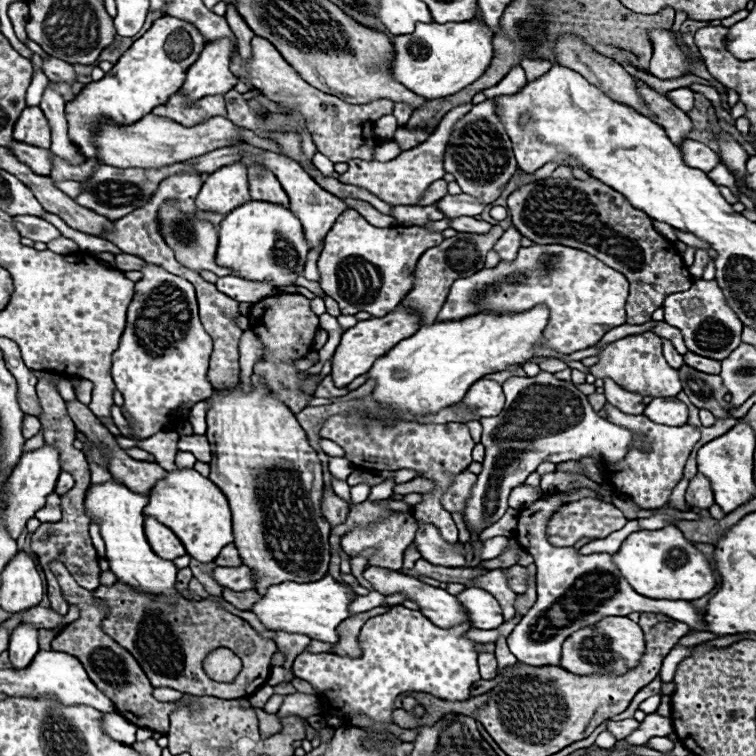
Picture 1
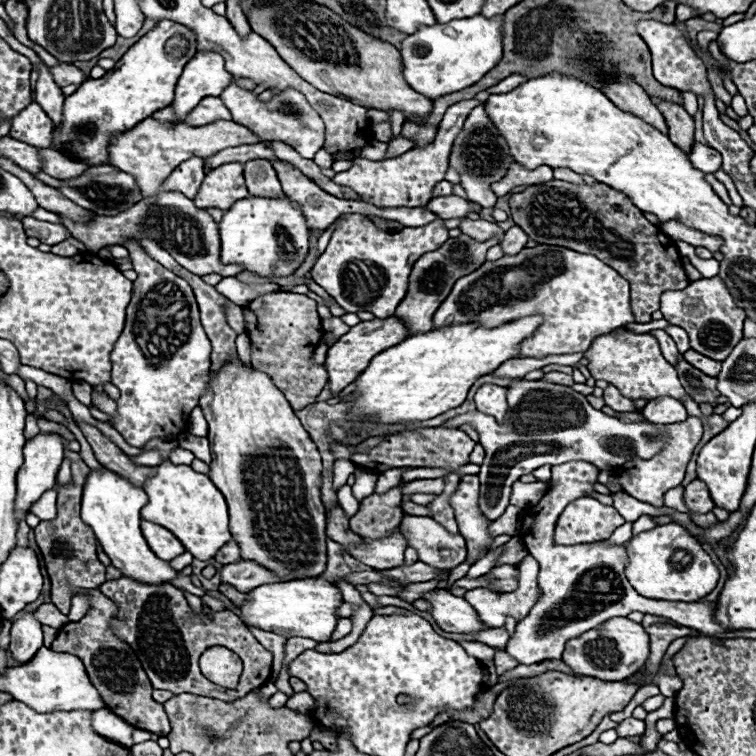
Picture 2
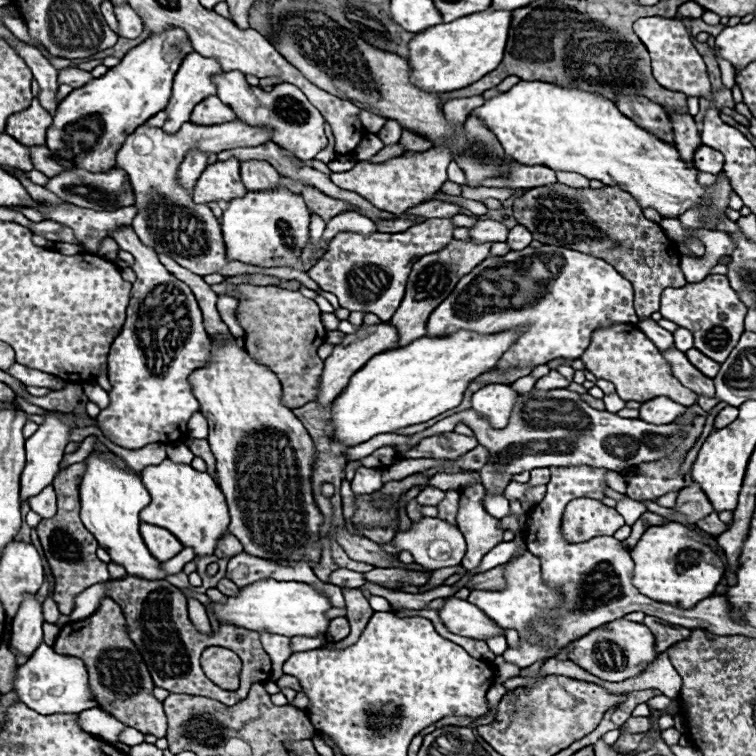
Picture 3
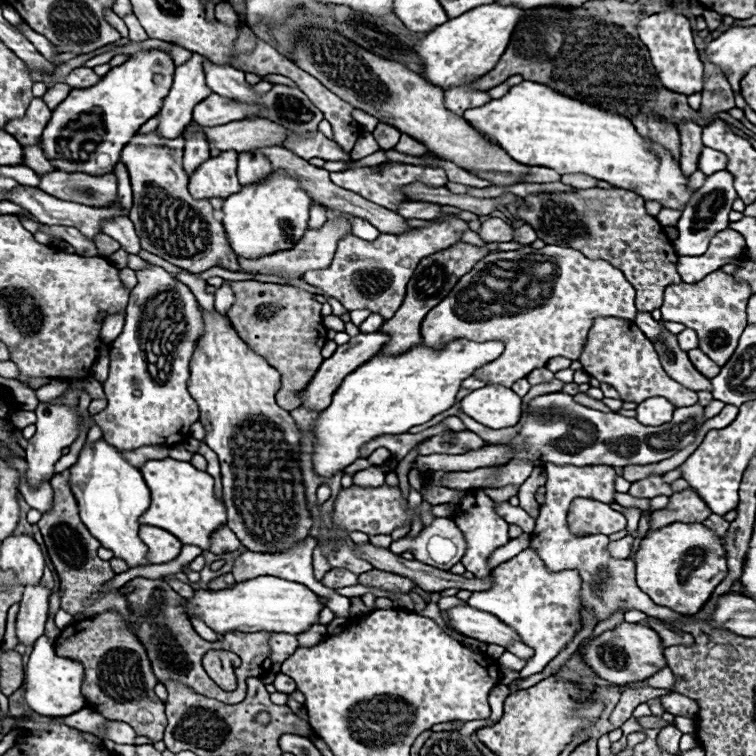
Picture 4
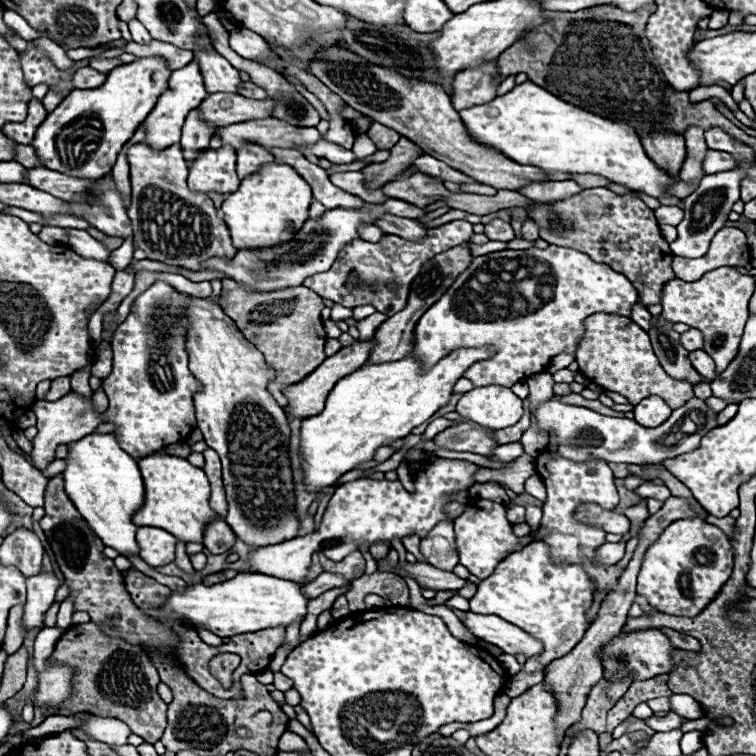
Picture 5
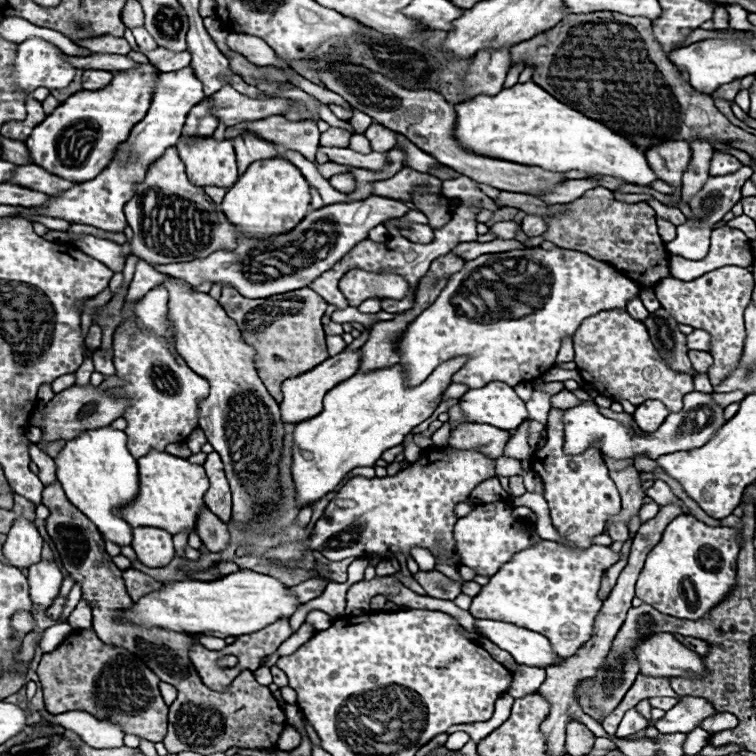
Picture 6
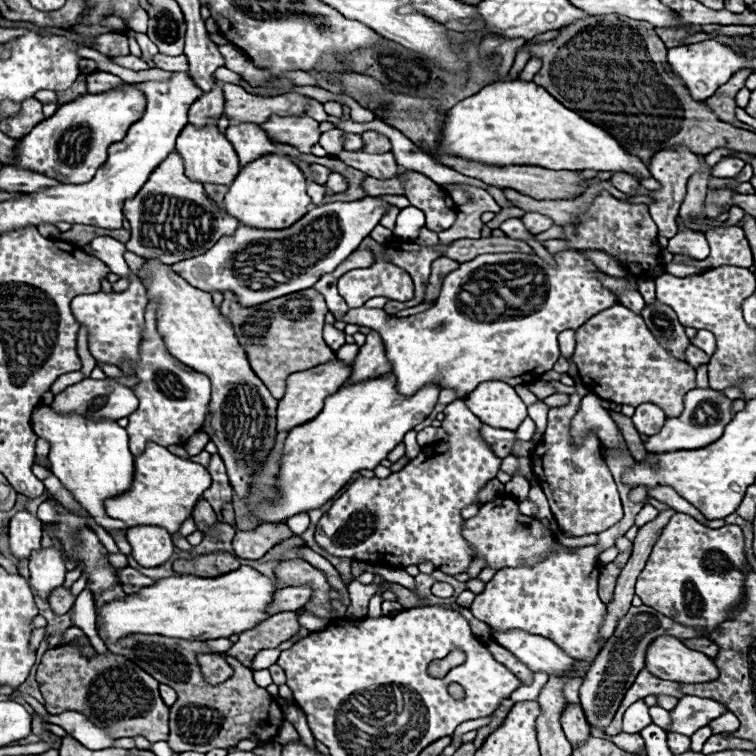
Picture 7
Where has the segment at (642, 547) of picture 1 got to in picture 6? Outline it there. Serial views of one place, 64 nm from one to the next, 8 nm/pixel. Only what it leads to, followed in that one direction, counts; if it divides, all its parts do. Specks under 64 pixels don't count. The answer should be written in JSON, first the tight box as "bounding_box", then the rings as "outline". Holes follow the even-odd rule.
{"bounding_box":[636,514,738,620],"outline":[[[680,514],[668,524],[662,540],[650,550],[636,582],[636,596],[662,614],[680,620],[700,620],[708,616],[736,586],[738,536],[736,528],[710,528],[694,516]]]}

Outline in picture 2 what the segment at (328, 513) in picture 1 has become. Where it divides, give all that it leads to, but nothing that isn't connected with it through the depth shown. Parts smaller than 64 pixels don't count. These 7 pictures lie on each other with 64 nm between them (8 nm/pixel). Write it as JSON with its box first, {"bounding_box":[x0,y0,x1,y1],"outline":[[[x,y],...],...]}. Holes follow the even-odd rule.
{"bounding_box":[326,504,364,550],"outline":[[[336,504],[330,512],[330,518],[328,518],[328,528],[326,528],[326,534],[328,538],[332,538],[334,542],[342,544],[346,550],[350,546],[360,546],[360,542],[364,542],[364,538],[360,538],[358,534],[354,534],[350,528],[348,528],[348,518],[344,516],[344,510]]]}

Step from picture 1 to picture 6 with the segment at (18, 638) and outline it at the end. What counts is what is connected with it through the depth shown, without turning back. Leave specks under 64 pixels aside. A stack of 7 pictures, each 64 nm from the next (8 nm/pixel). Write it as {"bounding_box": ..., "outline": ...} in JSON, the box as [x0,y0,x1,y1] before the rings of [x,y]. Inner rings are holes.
{"bounding_box":[28,560,64,610],"outline":[[[40,560],[30,566],[28,584],[30,584],[30,598],[34,602],[34,610],[44,610],[50,606],[52,598],[58,594],[64,576],[56,564],[56,560]]]}

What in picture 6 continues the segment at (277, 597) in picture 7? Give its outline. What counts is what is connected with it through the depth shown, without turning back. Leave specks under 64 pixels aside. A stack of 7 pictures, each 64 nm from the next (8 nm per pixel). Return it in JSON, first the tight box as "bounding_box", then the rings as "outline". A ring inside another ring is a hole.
{"bounding_box":[292,578,328,604],"outline":[[[314,578],[314,580],[306,580],[306,582],[298,584],[298,586],[294,586],[292,592],[294,592],[294,596],[298,598],[298,602],[304,604],[304,602],[310,602],[310,600],[318,598],[318,596],[324,592],[326,584],[328,584],[328,580],[324,580],[324,578]]]}

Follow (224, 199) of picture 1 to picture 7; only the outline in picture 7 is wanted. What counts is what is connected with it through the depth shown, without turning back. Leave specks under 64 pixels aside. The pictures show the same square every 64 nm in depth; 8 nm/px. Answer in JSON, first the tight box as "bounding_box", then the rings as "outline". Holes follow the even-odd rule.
{"bounding_box":[176,124,240,184],"outline":[[[188,124],[178,140],[176,140],[176,152],[184,158],[186,174],[196,182],[214,182],[214,184],[232,184],[232,178],[240,172],[240,160],[228,142],[228,138],[220,132],[218,124],[206,124],[202,128],[196,128],[194,124]]]}

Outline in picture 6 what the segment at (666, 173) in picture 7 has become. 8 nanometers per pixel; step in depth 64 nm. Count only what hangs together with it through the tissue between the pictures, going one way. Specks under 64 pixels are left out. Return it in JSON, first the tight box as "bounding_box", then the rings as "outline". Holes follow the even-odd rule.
{"bounding_box":[646,142,692,242],"outline":[[[664,142],[660,146],[652,146],[648,150],[646,160],[654,174],[664,180],[666,184],[674,186],[674,194],[668,194],[674,200],[680,200],[682,192],[682,176],[690,166],[692,160],[692,150],[688,142]],[[656,216],[656,222],[658,222],[658,232],[660,232],[664,242],[670,242],[670,240],[676,238],[676,226],[670,220],[664,220],[664,218]]]}

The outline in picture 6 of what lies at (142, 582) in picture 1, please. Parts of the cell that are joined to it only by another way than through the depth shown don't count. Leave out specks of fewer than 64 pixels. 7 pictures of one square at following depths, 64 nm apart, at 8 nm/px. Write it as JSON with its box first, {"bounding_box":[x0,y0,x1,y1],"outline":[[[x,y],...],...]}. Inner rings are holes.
{"bounding_box":[54,426,138,544],"outline":[[[110,426],[84,430],[72,440],[64,440],[64,448],[54,458],[56,476],[68,496],[68,500],[82,510],[100,530],[100,534],[118,544],[132,544],[132,526],[112,514],[114,506],[122,506],[136,496],[138,466],[136,458],[126,448],[126,434]]]}

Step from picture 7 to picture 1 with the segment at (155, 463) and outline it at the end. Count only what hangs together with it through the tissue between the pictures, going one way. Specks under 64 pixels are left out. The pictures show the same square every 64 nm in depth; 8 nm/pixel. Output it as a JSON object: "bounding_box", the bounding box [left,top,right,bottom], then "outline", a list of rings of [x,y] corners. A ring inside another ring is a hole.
{"bounding_box":[144,468,234,562],"outline":[[[192,468],[166,472],[166,476],[152,488],[150,504],[144,508],[144,514],[168,526],[180,538],[186,552],[200,562],[212,562],[216,554],[220,554],[220,550],[234,540],[232,514],[226,496],[206,476]]]}

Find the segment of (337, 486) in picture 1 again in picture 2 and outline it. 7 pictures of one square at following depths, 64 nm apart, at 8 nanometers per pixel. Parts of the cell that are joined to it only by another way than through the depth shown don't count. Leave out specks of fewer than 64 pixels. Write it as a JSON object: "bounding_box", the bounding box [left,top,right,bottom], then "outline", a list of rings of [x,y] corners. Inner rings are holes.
{"bounding_box":[338,484,360,518],"outline":[[[344,484],[342,488],[338,488],[338,504],[344,508],[344,514],[348,516],[348,518],[352,518],[356,512],[358,512],[358,506],[360,506],[360,502],[352,496],[352,488],[348,486],[348,484]]]}

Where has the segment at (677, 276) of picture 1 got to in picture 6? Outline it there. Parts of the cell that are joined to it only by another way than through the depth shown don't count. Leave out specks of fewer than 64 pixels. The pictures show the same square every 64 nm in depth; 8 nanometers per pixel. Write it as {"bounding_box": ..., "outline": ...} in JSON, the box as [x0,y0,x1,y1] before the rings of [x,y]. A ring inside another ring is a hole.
{"bounding_box":[546,188,668,288],"outline":[[[592,188],[576,202],[568,204],[566,210],[566,238],[546,238],[560,248],[578,250],[590,254],[596,260],[610,262],[620,272],[628,272],[634,282],[642,288],[656,286],[660,278],[668,274],[668,252],[658,236],[654,210],[646,202],[624,204],[618,202],[608,188]]]}

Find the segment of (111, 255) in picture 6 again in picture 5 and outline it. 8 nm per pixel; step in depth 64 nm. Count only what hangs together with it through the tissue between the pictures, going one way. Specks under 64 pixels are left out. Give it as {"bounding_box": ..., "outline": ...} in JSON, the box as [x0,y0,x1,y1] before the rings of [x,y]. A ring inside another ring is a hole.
{"bounding_box":[66,228,112,262],"outline":[[[68,228],[66,232],[70,236],[70,246],[72,246],[72,250],[76,250],[76,254],[80,254],[84,258],[96,258],[102,262],[110,262],[112,250],[108,250],[102,242],[92,238],[88,232],[74,230],[74,228]]]}

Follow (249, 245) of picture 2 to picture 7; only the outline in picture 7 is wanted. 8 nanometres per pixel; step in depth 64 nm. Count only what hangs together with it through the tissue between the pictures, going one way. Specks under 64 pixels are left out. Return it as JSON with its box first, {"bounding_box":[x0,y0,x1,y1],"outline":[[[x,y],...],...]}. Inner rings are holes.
{"bounding_box":[224,154,310,230],"outline":[[[264,154],[242,166],[224,198],[228,214],[246,226],[266,230],[282,230],[284,226],[292,226],[292,222],[298,222],[308,212],[308,204],[310,196],[306,194],[304,172],[292,162],[290,156],[280,154]]]}

